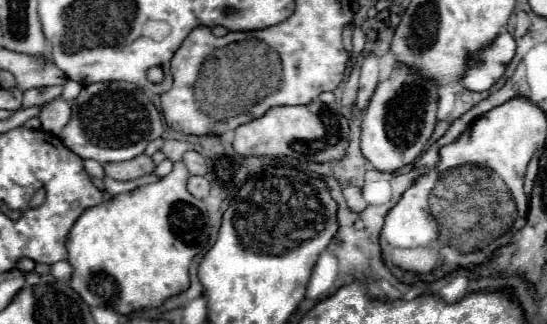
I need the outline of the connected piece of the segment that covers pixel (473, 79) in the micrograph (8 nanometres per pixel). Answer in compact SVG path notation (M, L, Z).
M501 33L489 49L477 53L473 61L469 61L469 73L461 79L469 91L483 93L489 91L505 73L505 67L511 63L515 55L515 39L509 33Z

